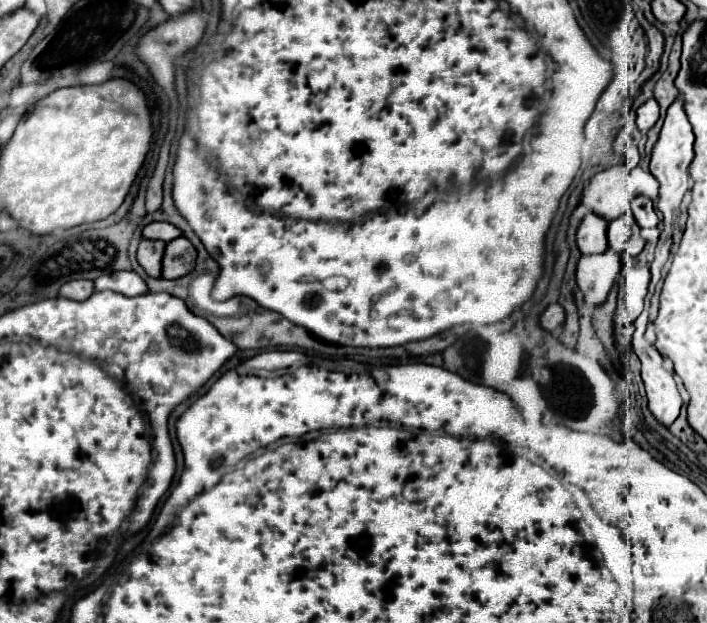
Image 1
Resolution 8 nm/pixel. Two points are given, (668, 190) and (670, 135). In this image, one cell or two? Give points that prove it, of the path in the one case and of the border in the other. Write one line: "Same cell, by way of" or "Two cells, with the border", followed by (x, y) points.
Same cell, by way of (669, 190)

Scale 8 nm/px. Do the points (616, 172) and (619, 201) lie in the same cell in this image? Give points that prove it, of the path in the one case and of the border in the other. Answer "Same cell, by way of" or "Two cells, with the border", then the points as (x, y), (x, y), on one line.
Same cell, by way of (616, 187)

